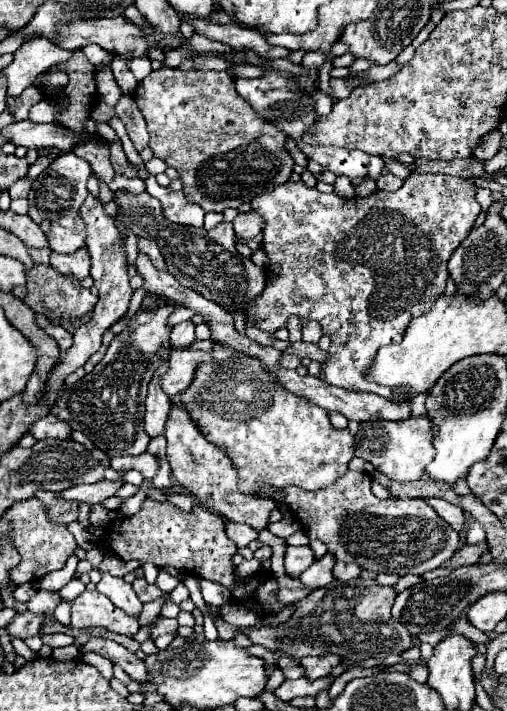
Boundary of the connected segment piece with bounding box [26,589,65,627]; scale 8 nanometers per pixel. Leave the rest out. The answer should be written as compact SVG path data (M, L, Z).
M38 589L30 597L30 601L26 603L26 607L28 607L28 611L44 617L42 623L40 623L40 627L44 627L44 625L48 625L48 623L54 621L54 609L63 601L65 600L58 595L58 591L42 591L42 589Z

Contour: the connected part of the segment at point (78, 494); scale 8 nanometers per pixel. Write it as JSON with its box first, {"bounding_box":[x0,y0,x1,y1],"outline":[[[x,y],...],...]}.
{"bounding_box":[60,479,124,505],"outline":[[[102,479],[102,481],[92,483],[92,485],[76,485],[76,487],[72,487],[72,489],[62,491],[60,495],[66,497],[68,501],[78,501],[78,503],[86,501],[86,503],[94,505],[94,503],[102,503],[102,501],[108,499],[108,497],[114,497],[116,491],[118,491],[122,485],[124,485],[122,479],[118,479],[118,481],[106,481],[106,479]]]}

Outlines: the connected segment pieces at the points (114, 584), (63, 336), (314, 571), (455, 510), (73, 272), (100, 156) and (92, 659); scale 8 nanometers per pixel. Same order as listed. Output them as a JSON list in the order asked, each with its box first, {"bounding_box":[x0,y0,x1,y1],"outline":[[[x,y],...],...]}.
[{"bounding_box":[96,573,142,617],"outline":[[[102,573],[100,583],[96,584],[96,590],[102,595],[106,595],[116,607],[120,607],[122,611],[138,617],[142,603],[136,597],[134,589],[130,583],[126,583],[122,577],[112,577],[110,573]]]},{"bounding_box":[36,315,72,351],"outline":[[[36,315],[36,325],[38,327],[42,327],[52,339],[56,339],[56,343],[58,343],[58,347],[62,349],[62,351],[66,351],[70,345],[72,345],[72,333],[68,333],[64,327],[60,327],[60,325],[52,325],[44,315]]]},{"bounding_box":[300,551,336,589],"outline":[[[328,551],[322,559],[316,559],[302,575],[300,575],[300,581],[310,587],[310,589],[318,589],[318,587],[326,587],[334,581],[332,577],[332,567],[334,567],[336,559],[334,555]]]},{"bounding_box":[428,497,466,531],"outline":[[[432,497],[428,499],[428,503],[436,509],[436,513],[454,529],[454,531],[462,531],[464,525],[466,525],[466,517],[464,517],[464,511],[444,499],[438,499],[438,497]]]},{"bounding_box":[50,247,90,281],"outline":[[[82,247],[76,253],[70,253],[70,255],[52,253],[50,255],[50,267],[60,271],[62,275],[68,275],[68,277],[74,277],[74,279],[80,281],[80,279],[90,275],[90,255],[88,255],[88,249]]]},{"bounding_box":[72,141,114,183],"outline":[[[88,141],[88,143],[80,143],[72,149],[78,157],[86,159],[92,167],[92,171],[96,175],[100,175],[106,183],[110,183],[114,179],[114,169],[110,163],[110,149],[104,141],[96,143],[96,141]]]},{"bounding_box":[80,653,113,680],"outline":[[[89,653],[82,655],[80,660],[96,667],[104,678],[110,680],[113,677],[113,664],[105,657]]]}]

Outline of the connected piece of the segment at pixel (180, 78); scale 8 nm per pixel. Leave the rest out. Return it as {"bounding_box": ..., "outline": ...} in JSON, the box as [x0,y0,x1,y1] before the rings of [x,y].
{"bounding_box":[134,67,294,213],"outline":[[[162,67],[138,83],[134,99],[148,123],[150,149],[154,151],[154,157],[160,157],[180,173],[186,199],[200,205],[204,211],[222,213],[228,207],[240,207],[242,203],[252,201],[256,193],[274,189],[278,183],[286,183],[290,179],[294,159],[284,147],[286,135],[276,125],[256,115],[250,103],[236,93],[234,79],[228,73]]]}

